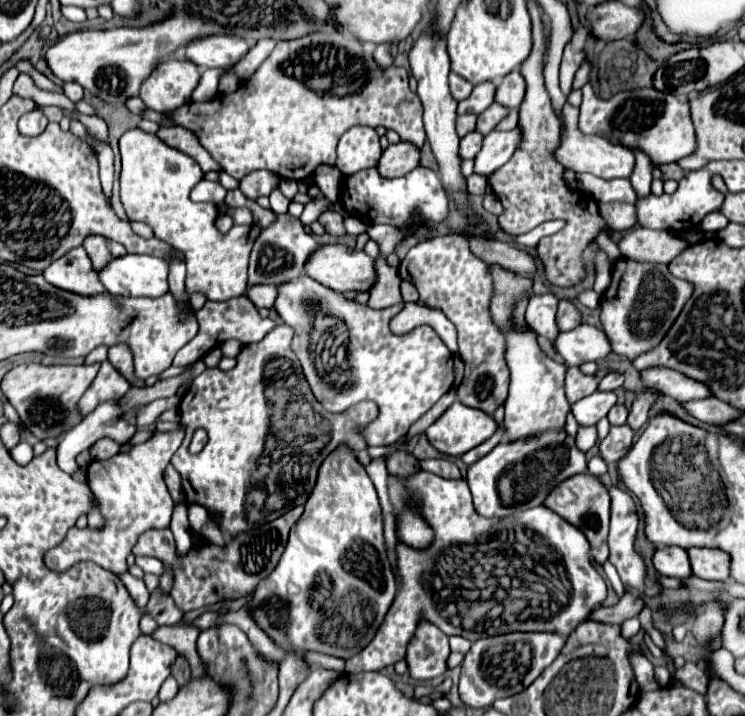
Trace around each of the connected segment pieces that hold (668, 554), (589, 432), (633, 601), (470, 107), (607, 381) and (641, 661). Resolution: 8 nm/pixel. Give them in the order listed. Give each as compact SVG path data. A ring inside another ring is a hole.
M679 546L669 548L657 548L653 554L653 566L663 576L673 578L687 578L691 574L691 564L687 558L687 552Z
M589 426L589 428L579 428L577 434L577 448L585 450L585 454L593 448L593 444L597 442L597 428Z
M625 592L623 598L615 606L601 606L595 608L591 618L603 624L617 624L621 626L625 620L639 616L639 612L645 608L645 602L639 596L633 596L631 592Z
M483 82L479 86L473 88L471 96L463 102L459 102L457 114L481 114L483 110L487 110L495 100L495 84L493 82Z
M607 374L599 382L599 390L617 390L619 386L623 386L623 374Z
M633 652L629 654L629 660L633 662L633 674L637 678L637 684L641 686L643 692L649 692L649 690L657 690L657 682L653 678L653 664L649 662L649 658L641 652Z

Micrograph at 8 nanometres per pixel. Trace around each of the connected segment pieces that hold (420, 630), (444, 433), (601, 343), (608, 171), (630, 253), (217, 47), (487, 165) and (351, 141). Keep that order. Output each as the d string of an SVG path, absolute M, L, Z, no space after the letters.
M421 620L413 638L407 644L409 676L415 680L431 680L447 672L449 636L431 622Z
M459 400L427 428L427 438L433 448L447 456L463 456L471 448L489 440L497 430L493 416L469 408Z
M581 324L569 332L559 332L553 344L555 350L565 358L567 366L581 366L583 362L595 362L611 352L611 344L605 332L589 324Z
M566 102L563 106L563 130L561 130L561 138L559 138L559 148L553 152L557 162L573 172L589 172L589 174L599 176L603 180L629 178L633 172L633 164L635 164L633 152L621 144L611 144L605 138L583 134L577 128L577 118L579 118L579 108Z
M635 228L623 236L619 248L625 258L635 262L651 262L651 264L669 264L681 250L685 250L687 242L673 236L671 232Z
M209 34L187 44L187 60L199 68L225 68L237 64L249 50L247 40L229 34Z
M519 128L511 132L493 130L489 136L485 136L483 148L475 156L475 174L489 176L495 170L499 170L513 156L515 148L519 146L519 140L521 140Z
M355 126L343 134L337 148L337 168L343 176L377 166L381 158L379 136L369 126Z

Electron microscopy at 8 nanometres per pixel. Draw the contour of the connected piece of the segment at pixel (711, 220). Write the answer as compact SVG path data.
M711 212L711 214L707 214L707 216L701 220L699 230L701 230L701 232L717 232L717 230L723 230L727 224L729 224L729 220L727 220L721 212Z

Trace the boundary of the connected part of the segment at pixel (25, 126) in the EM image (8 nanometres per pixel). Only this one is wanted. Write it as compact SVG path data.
M39 108L23 114L19 120L19 132L23 136L39 136L45 130L45 126L47 126L47 118L43 116L43 112Z

